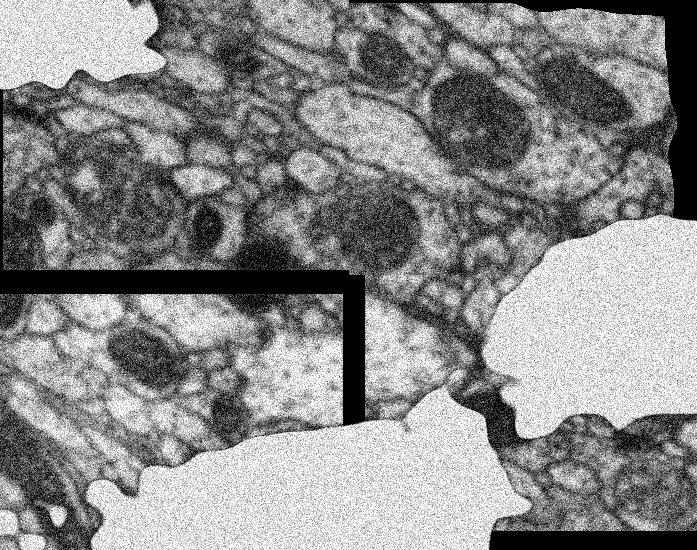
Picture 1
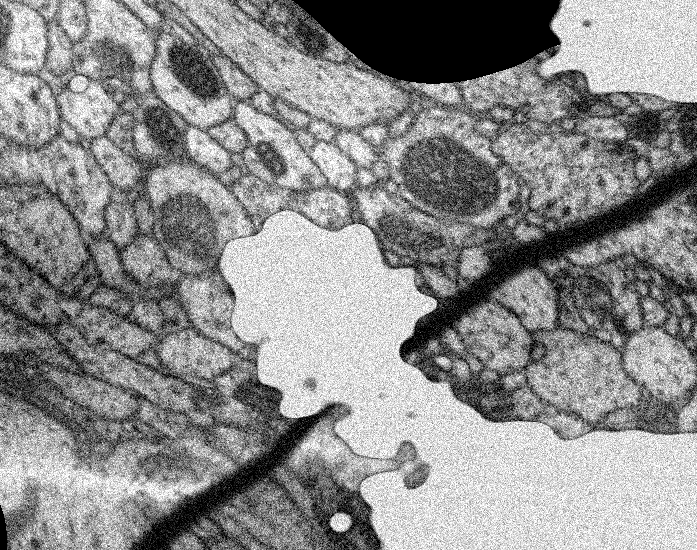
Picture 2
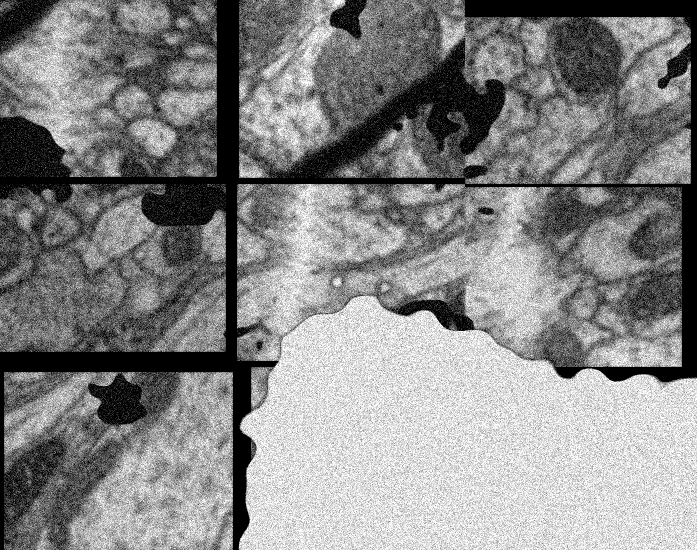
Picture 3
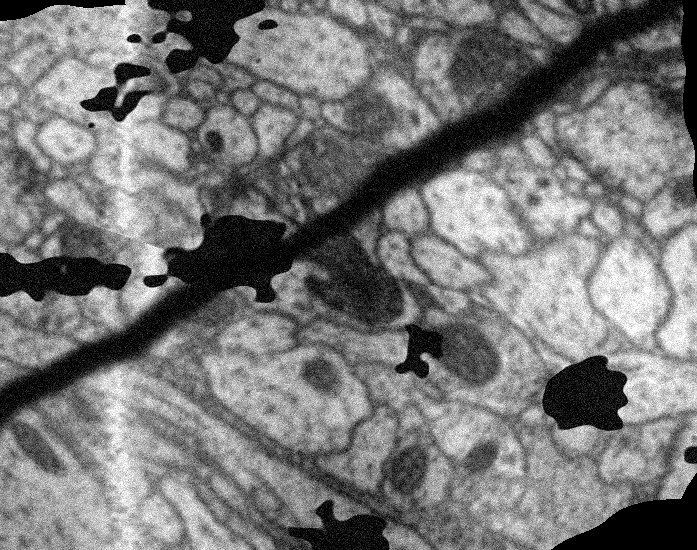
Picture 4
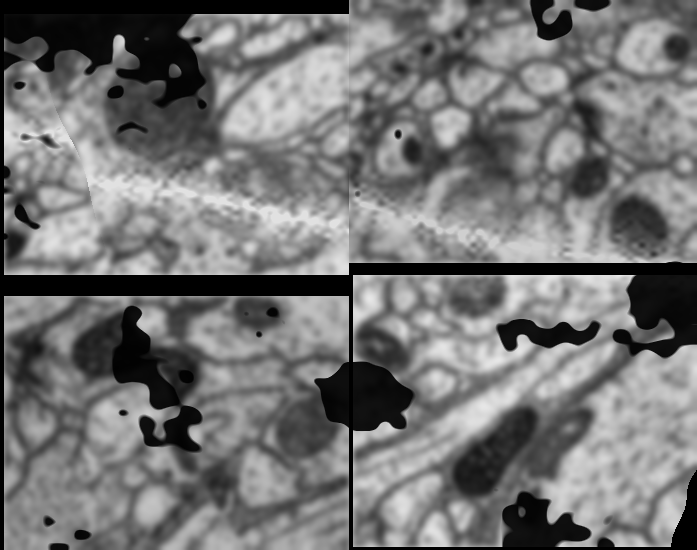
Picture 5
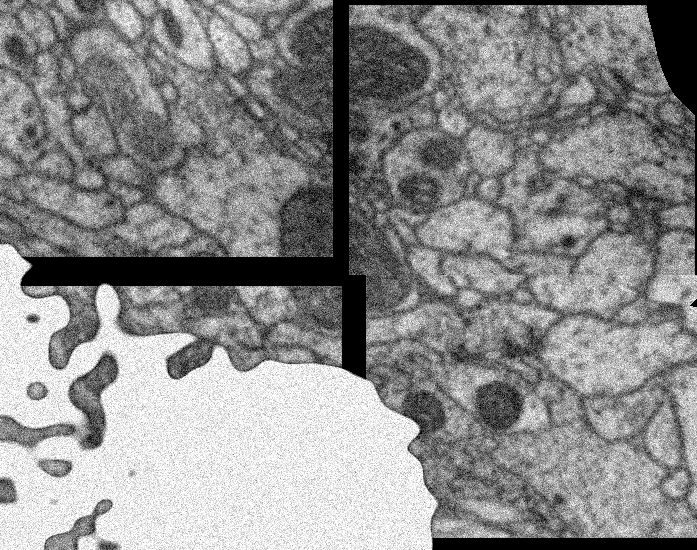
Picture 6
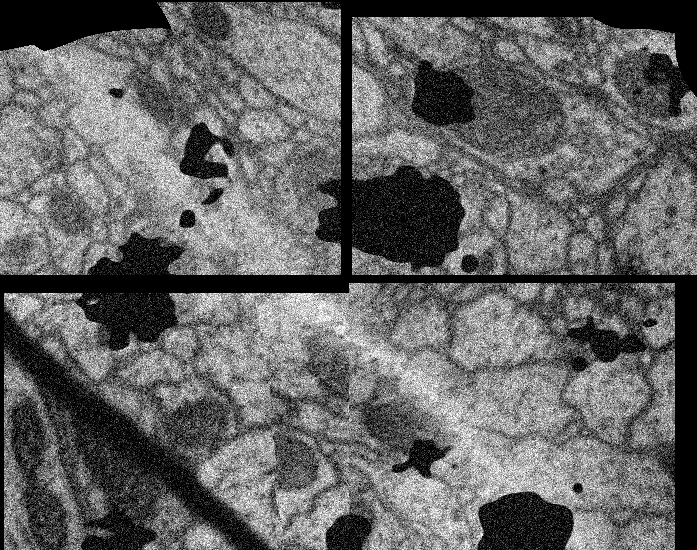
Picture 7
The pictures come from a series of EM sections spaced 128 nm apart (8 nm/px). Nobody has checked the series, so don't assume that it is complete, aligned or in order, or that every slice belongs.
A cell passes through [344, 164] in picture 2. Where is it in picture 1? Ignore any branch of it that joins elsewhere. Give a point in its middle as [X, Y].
[313, 172]

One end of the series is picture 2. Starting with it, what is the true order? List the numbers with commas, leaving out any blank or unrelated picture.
2, 6, 4, 7, 5, 3, 1

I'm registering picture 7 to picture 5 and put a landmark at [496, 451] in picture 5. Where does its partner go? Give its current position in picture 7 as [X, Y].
[117, 478]

